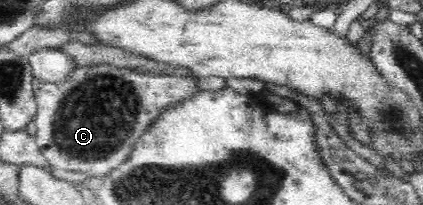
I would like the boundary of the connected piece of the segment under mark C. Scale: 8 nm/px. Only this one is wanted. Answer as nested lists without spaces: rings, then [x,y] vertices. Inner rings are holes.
[[[111,65],[78,66],[76,71],[62,83],[44,83],[33,78],[35,99],[36,143],[52,168],[83,171],[94,177],[108,175],[120,167],[131,154],[138,137],[146,132],[148,125],[158,118],[168,105],[189,98],[198,90],[198,77],[175,75],[144,75],[126,68]]]

